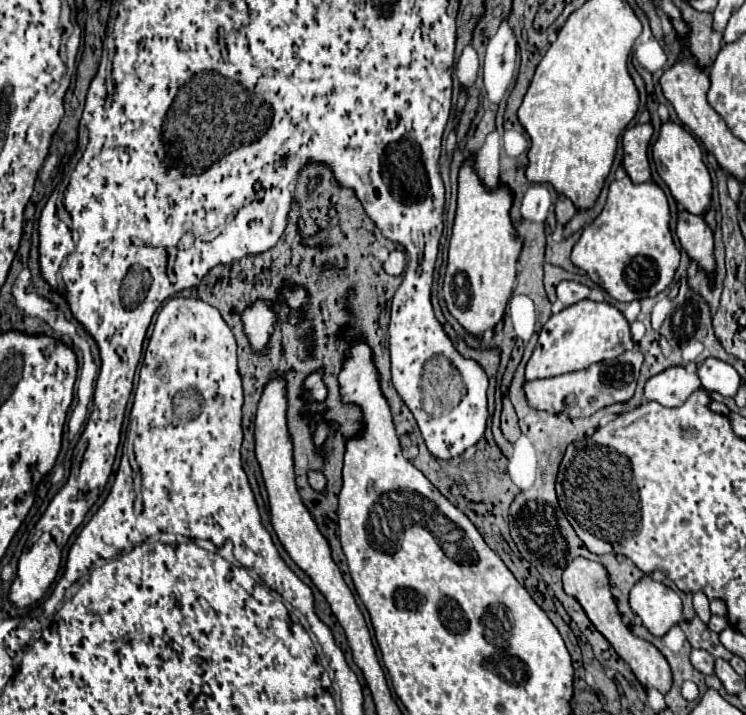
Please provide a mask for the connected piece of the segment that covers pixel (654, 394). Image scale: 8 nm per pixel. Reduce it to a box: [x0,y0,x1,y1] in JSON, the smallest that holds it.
[644,366,700,408]

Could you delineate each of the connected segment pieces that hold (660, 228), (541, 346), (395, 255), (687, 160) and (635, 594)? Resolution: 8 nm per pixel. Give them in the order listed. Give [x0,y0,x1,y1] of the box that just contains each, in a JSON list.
[[572,176,680,302],[526,298,634,380],[384,250,406,276],[652,122,712,216],[630,578,684,636]]

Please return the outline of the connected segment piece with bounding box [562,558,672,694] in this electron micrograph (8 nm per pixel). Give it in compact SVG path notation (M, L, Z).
M574 558L568 564L568 568L564 570L562 582L564 582L564 590L582 604L588 618L596 626L596 630L612 644L612 648L620 654L620 658L630 664L630 668L636 674L636 678L640 680L640 684L644 688L656 688L662 694L666 694L672 686L670 666L668 666L666 658L662 656L662 652L654 644L634 636L632 630L622 622L616 600L612 596L612 582L610 582L610 576L608 576L606 568L600 562L594 562L594 560L588 560L588 558Z

